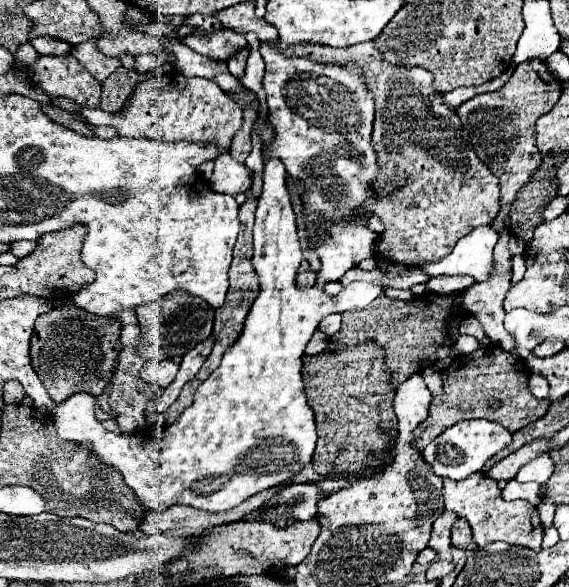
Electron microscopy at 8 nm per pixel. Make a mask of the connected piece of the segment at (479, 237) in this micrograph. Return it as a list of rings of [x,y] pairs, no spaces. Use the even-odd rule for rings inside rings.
[[[479,226],[471,234],[463,236],[449,256],[421,268],[431,278],[441,274],[467,274],[473,276],[475,282],[485,282],[485,278],[493,274],[493,246],[497,238],[499,234],[491,226]]]

